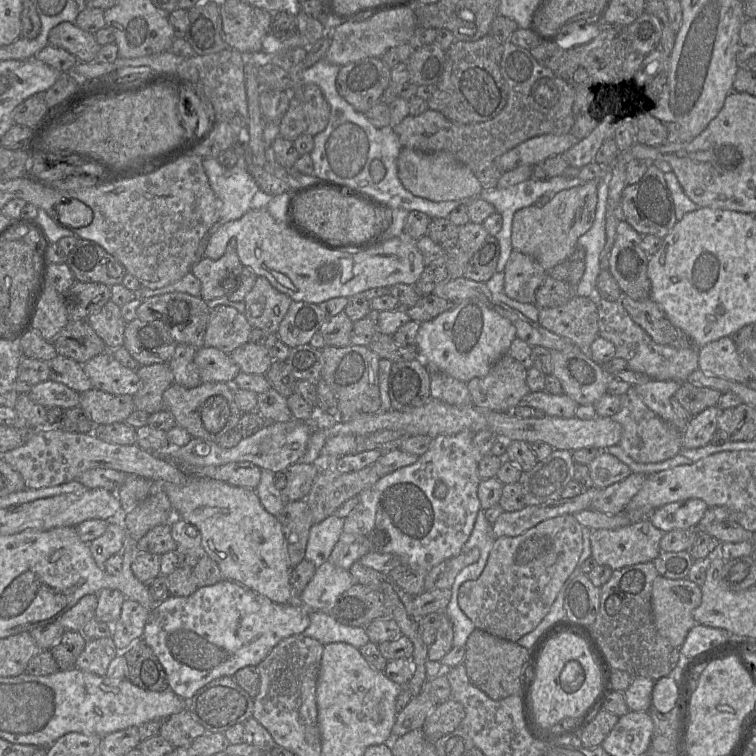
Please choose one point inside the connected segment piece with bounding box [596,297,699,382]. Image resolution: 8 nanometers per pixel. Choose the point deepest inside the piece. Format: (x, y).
(663, 363)

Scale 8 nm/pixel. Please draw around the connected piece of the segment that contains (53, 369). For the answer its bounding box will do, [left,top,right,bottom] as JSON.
[49,355,93,394]

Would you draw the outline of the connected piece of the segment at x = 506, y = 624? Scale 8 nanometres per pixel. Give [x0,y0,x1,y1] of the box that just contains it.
[458,514,583,642]

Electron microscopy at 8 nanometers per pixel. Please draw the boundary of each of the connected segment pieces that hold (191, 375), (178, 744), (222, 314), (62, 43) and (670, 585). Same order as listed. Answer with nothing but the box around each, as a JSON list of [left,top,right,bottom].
[[168,344,202,388],[160,709,206,748],[203,306,252,354],[48,22,101,62],[651,576,702,649]]

